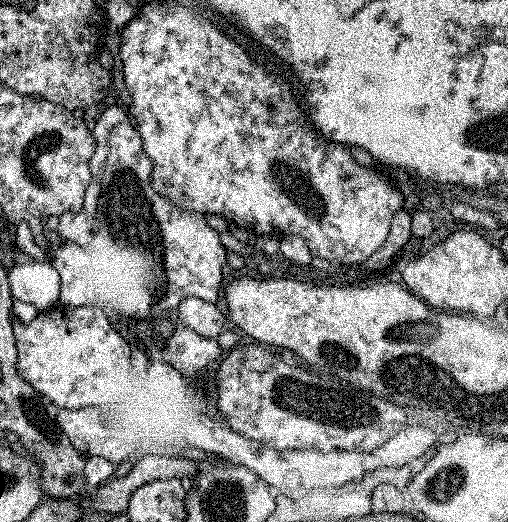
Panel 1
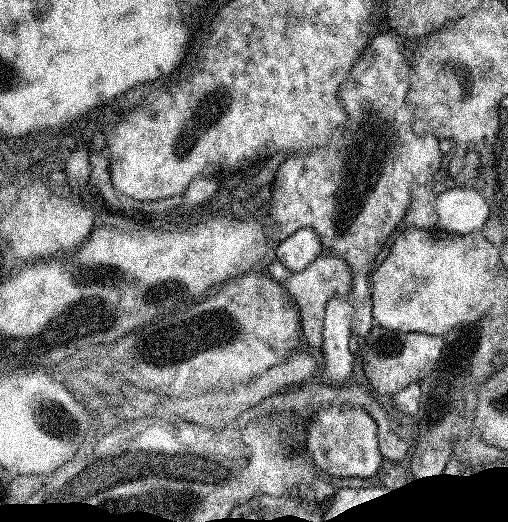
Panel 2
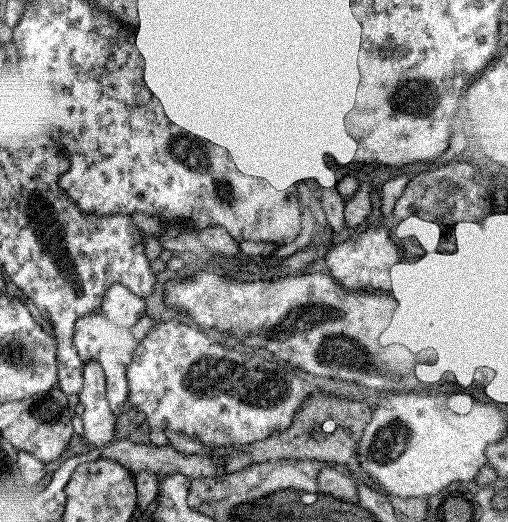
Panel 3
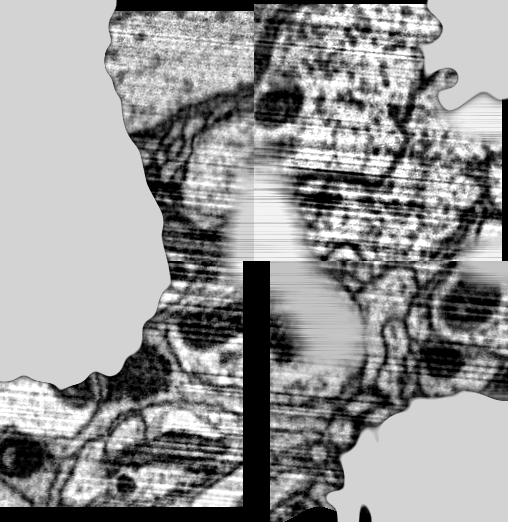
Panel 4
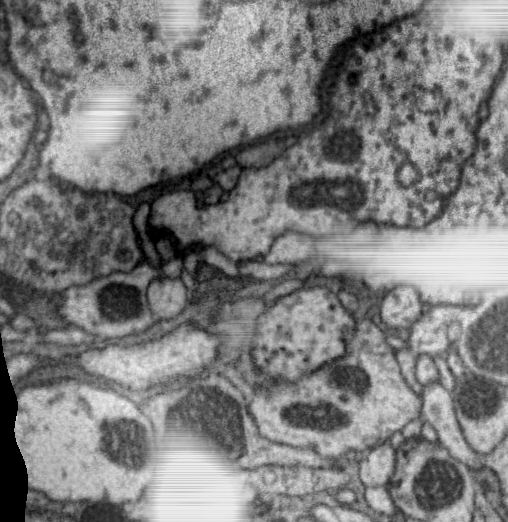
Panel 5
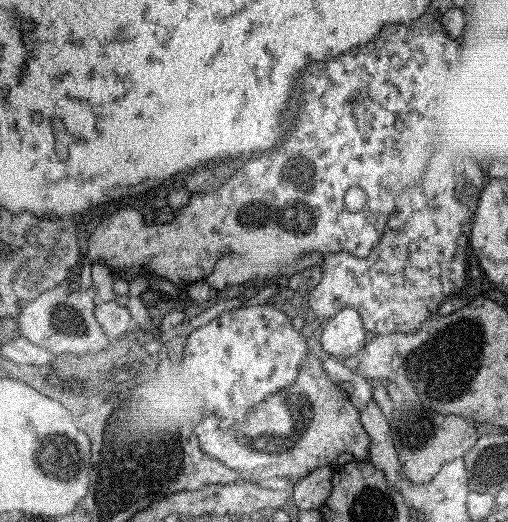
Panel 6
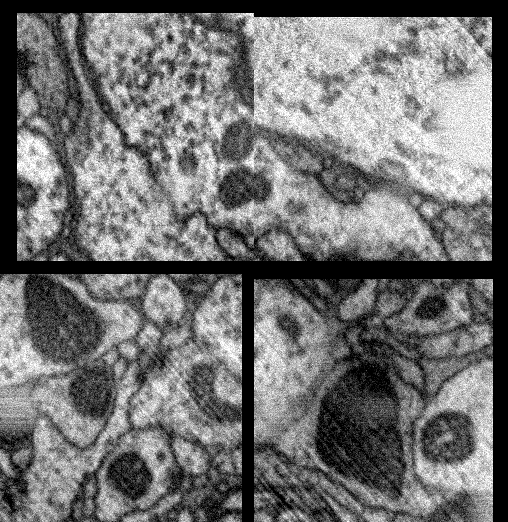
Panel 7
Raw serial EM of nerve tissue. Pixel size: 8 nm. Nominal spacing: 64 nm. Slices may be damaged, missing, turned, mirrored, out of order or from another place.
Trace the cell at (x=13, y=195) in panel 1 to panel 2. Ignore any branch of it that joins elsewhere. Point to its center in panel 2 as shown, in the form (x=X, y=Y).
(x=457, y=80)

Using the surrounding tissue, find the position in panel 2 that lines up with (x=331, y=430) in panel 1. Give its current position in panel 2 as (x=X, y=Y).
(x=174, y=367)

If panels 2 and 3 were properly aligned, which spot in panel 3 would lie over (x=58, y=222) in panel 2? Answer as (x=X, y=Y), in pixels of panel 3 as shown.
(x=359, y=252)

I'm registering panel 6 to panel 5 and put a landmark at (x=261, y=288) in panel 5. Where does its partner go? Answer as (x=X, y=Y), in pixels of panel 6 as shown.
(x=204, y=308)

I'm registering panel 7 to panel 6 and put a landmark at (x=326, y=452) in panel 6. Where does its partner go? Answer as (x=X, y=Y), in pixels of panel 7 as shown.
(x=177, y=418)

